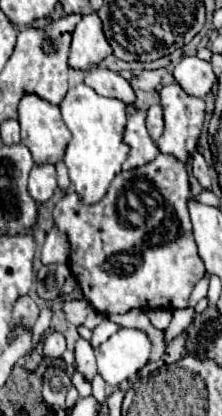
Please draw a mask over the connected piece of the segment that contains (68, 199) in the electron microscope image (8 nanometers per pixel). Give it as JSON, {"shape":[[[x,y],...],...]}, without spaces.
{"shape":[[[159,154],[153,162],[145,166],[119,172],[111,182],[103,200],[93,206],[85,206],[73,190],[69,190],[55,204],[53,210],[55,226],[61,232],[65,232],[67,238],[71,238],[69,240],[71,274],[77,280],[85,300],[99,314],[125,314],[133,308],[177,310],[187,306],[193,286],[205,274],[205,266],[197,254],[197,246],[191,232],[191,220],[187,212],[189,198],[191,194],[185,164],[181,164],[175,156]]]}

